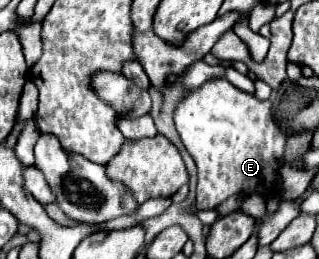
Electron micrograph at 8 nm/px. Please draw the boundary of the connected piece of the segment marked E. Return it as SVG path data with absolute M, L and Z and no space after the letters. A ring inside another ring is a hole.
M209 79L201 87L187 91L185 97L175 107L175 125L181 141L189 155L195 159L199 181L197 181L197 207L215 209L231 195L267 195L277 181L279 165L285 161L285 133L277 127L271 117L271 103L259 101L255 95L237 91L227 79Z

